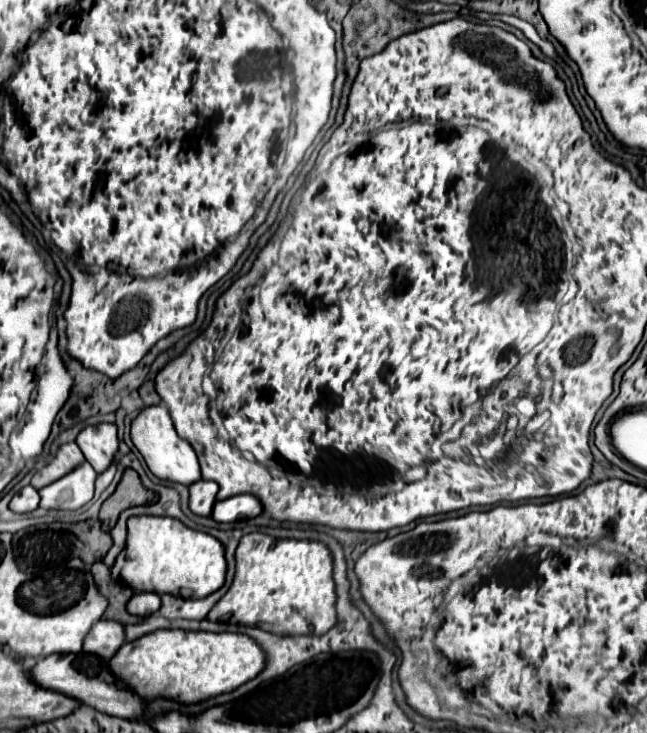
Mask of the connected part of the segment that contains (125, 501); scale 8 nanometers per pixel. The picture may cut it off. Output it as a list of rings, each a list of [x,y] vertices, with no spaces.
[[[128,468],[116,488],[116,492],[102,504],[100,508],[100,520],[102,520],[102,528],[106,532],[110,532],[116,522],[118,522],[118,516],[126,510],[126,508],[132,508],[132,506],[140,506],[140,504],[146,504],[148,502],[148,490],[142,486],[140,482],[140,476],[136,470]]]

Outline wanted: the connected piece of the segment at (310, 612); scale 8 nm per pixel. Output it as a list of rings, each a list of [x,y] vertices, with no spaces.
[[[246,534],[236,550],[236,576],[230,590],[210,610],[208,620],[260,626],[276,634],[322,634],[336,622],[336,584],[330,548],[320,540]]]

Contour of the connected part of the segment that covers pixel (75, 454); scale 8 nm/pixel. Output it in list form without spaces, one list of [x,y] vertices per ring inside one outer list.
[[[76,442],[62,444],[60,450],[58,450],[58,454],[56,454],[56,458],[48,466],[44,466],[42,470],[38,470],[32,476],[32,486],[36,490],[40,490],[40,488],[56,482],[58,478],[66,476],[68,472],[72,472],[82,462],[84,462],[84,456],[82,456],[82,452],[80,452],[80,448],[78,448]]]

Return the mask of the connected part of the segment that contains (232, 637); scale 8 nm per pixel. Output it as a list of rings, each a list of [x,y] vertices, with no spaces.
[[[158,630],[126,642],[110,660],[110,668],[114,668],[118,678],[126,678],[126,684],[130,684],[138,696],[146,696],[146,700],[166,696],[184,704],[194,704],[210,696],[236,690],[256,678],[264,670],[266,662],[266,652],[246,634]]]

